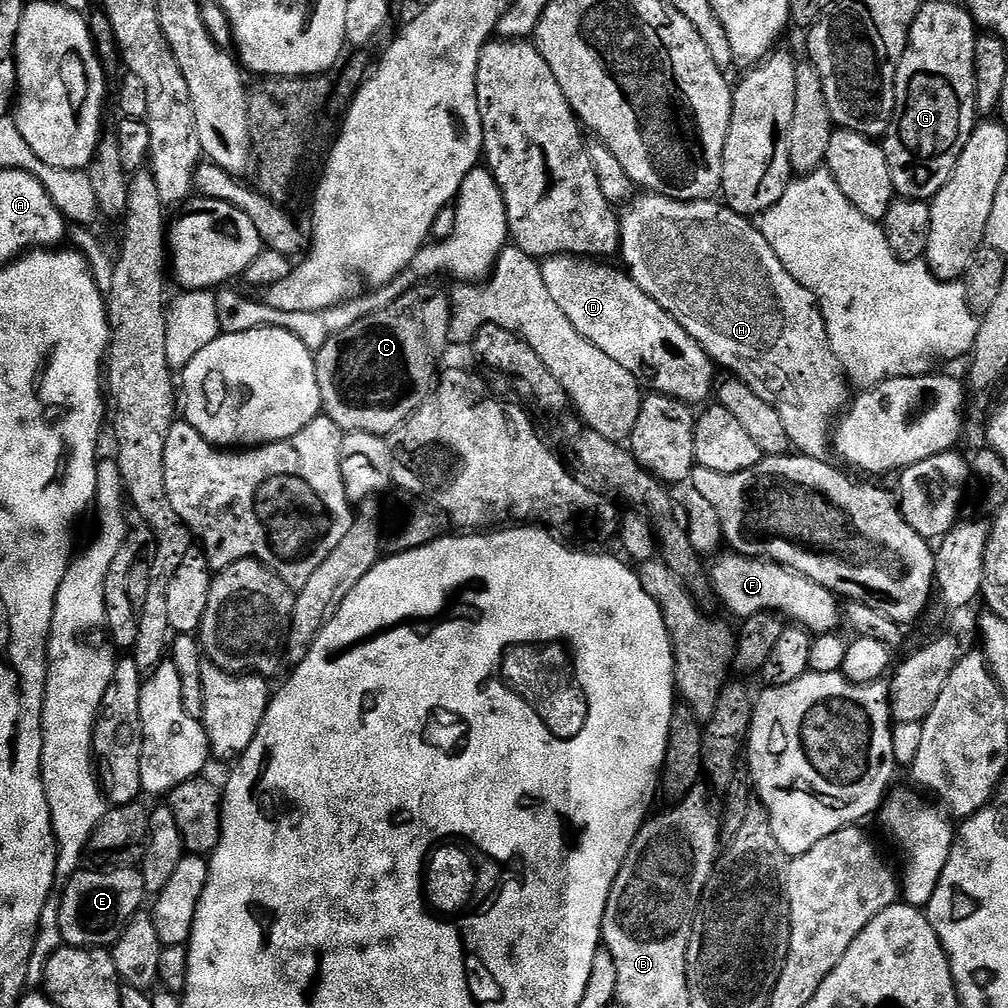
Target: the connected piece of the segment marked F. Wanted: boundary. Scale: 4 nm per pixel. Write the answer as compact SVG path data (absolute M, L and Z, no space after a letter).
M728 550L715 557L716 565L710 568L710 588L734 615L747 618L759 612L774 612L785 621L802 627L813 634L832 634L842 624L842 606L830 590L818 586L810 578L798 574L772 560L758 560L738 556Z

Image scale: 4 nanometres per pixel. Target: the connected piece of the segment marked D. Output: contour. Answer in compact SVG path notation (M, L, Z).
M546 256L543 257L540 269L542 270L542 282L546 282L546 290L550 298L562 309L562 314L570 318L570 326L586 338L586 342L594 342L602 354L607 354L622 366L622 370L630 370L634 378L640 381L645 389L651 390L658 396L669 396L675 400L681 400L689 406L703 405L708 395L713 395L714 385L717 383L717 365L702 350L702 346L650 294L646 294L633 282L631 275L619 267L607 268L607 263L597 262L592 258L583 256Z

